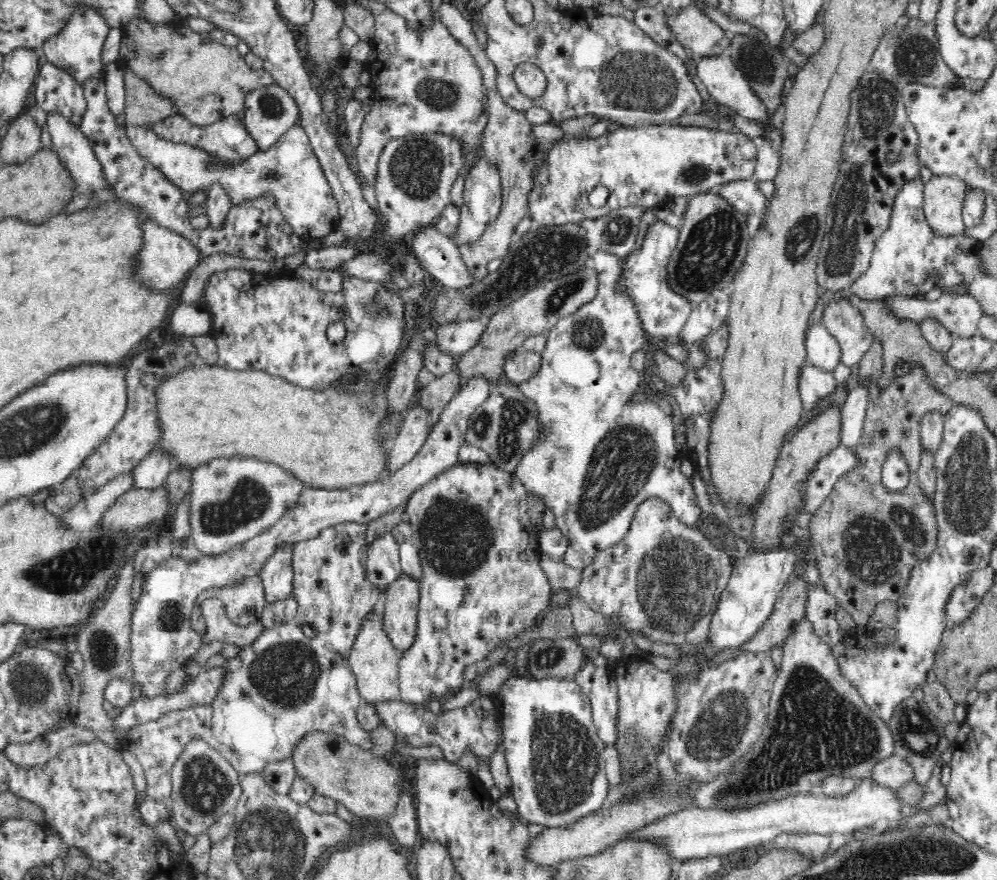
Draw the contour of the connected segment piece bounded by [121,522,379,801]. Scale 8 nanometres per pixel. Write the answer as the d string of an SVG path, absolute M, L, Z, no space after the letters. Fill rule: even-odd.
M344 522L321 530L317 537L294 543L292 545L293 553L291 554L291 568L294 571L294 585L292 591L295 601L298 603L297 615L286 624L280 624L280 626L276 626L276 628L272 629L265 628L264 632L262 632L252 644L240 647L240 651L235 658L230 658L230 660L225 661L224 667L226 667L226 674L224 674L224 684L222 684L220 694L214 698L212 704L206 704L206 707L196 705L190 710L178 709L175 711L166 711L163 715L159 715L157 719L133 726L124 734L121 741L123 747L130 750L130 752L133 752L136 757L138 757L139 763L144 769L147 780L145 792L148 797L152 797L156 801L169 801L171 797L170 785L173 766L178 758L181 757L181 754L185 752L185 745L188 745L190 741L194 740L204 741L207 745L213 746L224 758L226 758L226 760L230 761L230 764L236 769L240 778L246 774L251 774L251 771L262 771L265 766L272 764L272 762L292 758L294 749L296 749L300 742L310 733L334 733L339 737L344 737L351 745L368 751L373 748L372 735L368 733L368 731L362 729L361 723L358 722L357 710L361 705L362 700L359 695L359 690L357 689L356 677L349 665L349 654L353 649L354 641L357 640L360 630L364 628L364 622L368 620L369 614L378 608L379 588L370 583L367 571L360 563L360 548L362 548L362 546L367 546L367 542L365 541L366 529L366 522L364 522L364 524ZM305 624L316 628L317 634L313 638L304 635L302 628L304 628Z

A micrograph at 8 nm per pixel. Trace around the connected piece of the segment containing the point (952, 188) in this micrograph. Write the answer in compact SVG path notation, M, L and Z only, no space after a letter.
M933 175L923 188L926 220L939 235L964 233L962 206L967 193L965 180L958 175Z

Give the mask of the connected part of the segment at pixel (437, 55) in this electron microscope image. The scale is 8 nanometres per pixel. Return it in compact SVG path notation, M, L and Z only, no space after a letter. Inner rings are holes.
M385 9L382 13L375 16L374 26L374 34L370 38L370 52L368 58L362 64L363 68L370 73L370 82L375 84L375 91L372 108L365 116L362 130L360 130L360 144L358 144L356 148L356 160L358 160L359 175L365 178L365 182L373 188L377 184L378 158L381 157L382 150L384 150L385 146L394 138L409 137L410 135L421 135L426 133L445 134L446 137L452 137L455 140L461 141L464 153L467 153L469 156L475 154L478 151L478 148L481 148L482 136L486 128L487 113L485 106L487 94L486 87L483 85L481 70L478 68L470 51L450 34L450 31L439 21L439 18L437 18L436 12L433 14L433 24L428 29L422 29L421 32L410 29L404 18L399 14L392 12L390 9Z

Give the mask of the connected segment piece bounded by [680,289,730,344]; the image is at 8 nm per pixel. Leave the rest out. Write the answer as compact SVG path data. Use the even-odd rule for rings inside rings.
M725 289L714 291L705 302L694 307L680 332L680 343L698 344L726 322L730 300L725 293Z

